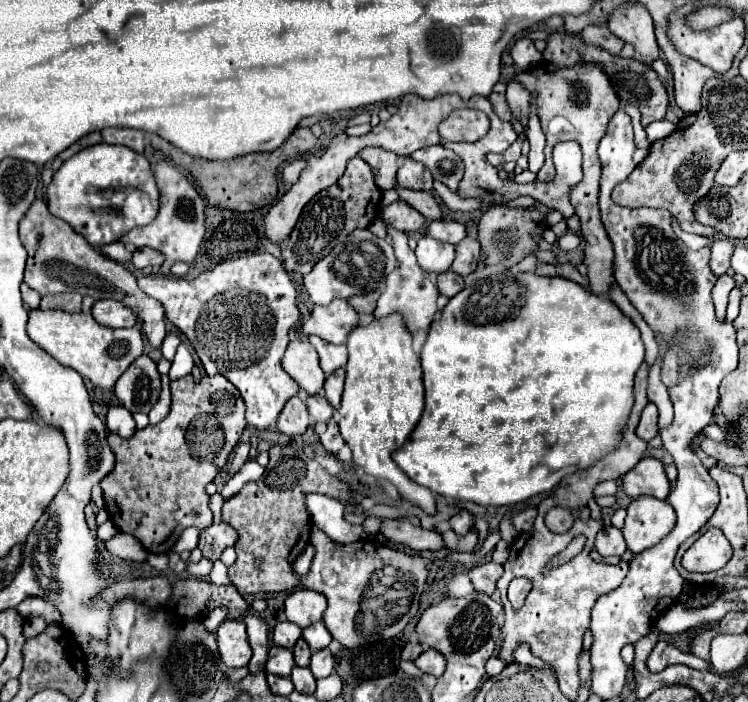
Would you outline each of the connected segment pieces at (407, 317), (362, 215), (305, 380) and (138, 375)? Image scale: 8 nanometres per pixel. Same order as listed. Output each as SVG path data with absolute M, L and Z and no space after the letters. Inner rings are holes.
M388 226L388 236L392 236L392 242L394 242L394 252L396 252L396 260L398 260L398 266L394 272L388 274L386 278L386 290L384 294L380 296L378 300L378 306L374 310L374 316L376 318L382 318L382 316L388 316L388 310L390 314L392 312L400 312L404 316L404 322L408 326L410 332L416 332L418 328L424 328L428 330L434 314L436 314L436 298L438 298L438 290L436 284L432 284L430 280L430 274L424 272L418 262L416 262L416 256L414 252L410 250L408 246L408 238L404 232L398 232L398 230L392 230ZM390 304L390 306L388 306Z
M352 158L344 176L330 188L316 194L302 210L300 220L296 222L286 248L282 250L282 264L288 272L308 274L312 266L324 258L336 244L344 242L348 234L356 228L368 228L380 210L382 192L374 186L374 176L370 166L362 158Z
M292 340L288 344L282 366L308 394L318 394L322 390L326 376L320 368L316 350L306 340Z
M140 356L120 376L114 394L130 412L148 414L160 394L160 374L148 356Z

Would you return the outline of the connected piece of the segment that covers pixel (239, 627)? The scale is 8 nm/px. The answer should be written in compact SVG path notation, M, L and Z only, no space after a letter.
M236 620L222 622L216 638L218 638L218 650L222 662L228 668L242 668L248 664L252 650L248 646L248 634L244 622L236 622Z

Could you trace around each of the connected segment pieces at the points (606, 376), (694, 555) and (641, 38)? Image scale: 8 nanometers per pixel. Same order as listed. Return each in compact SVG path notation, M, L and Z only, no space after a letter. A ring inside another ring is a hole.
M500 272L494 278L480 282L478 290L466 286L446 304L440 318L430 326L420 360L424 370L426 408L410 438L392 454L394 462L410 480L440 496L460 502L476 502L482 506L510 506L524 502L536 494L554 490L564 476L580 468L588 468L592 462L600 460L604 454L616 448L616 442L620 440L620 426L624 426L624 418L628 418L628 410L634 402L632 380L644 360L644 344L638 328L620 312L620 308L610 298L596 296L566 278L548 278L530 272Z
M708 528L682 556L682 566L688 572L716 572L720 570L732 556L732 546L726 536Z
M632 2L632 6L618 6L608 18L608 28L624 42L634 44L636 60L650 62L658 58L658 44L654 36L652 18L648 10L644 10L644 6L640 6L638 2Z

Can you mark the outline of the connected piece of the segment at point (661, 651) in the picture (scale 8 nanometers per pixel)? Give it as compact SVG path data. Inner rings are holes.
M660 640L654 646L652 654L648 656L646 666L650 672L662 672L666 666L672 666L672 664L686 664L688 668L694 668L694 670L710 670L708 662L696 658L694 654L684 654L682 650L672 646L668 640Z

